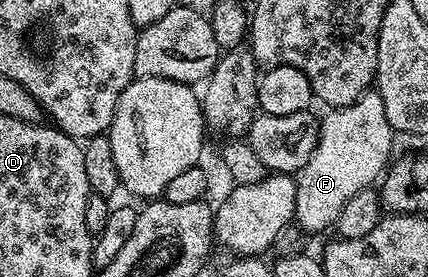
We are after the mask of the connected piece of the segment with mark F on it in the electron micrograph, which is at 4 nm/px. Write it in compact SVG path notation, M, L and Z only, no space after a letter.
M377 92L362 94L352 104L340 106L329 111L326 119L322 118L318 128L318 142L313 152L296 174L296 204L293 221L304 232L310 230L326 230L337 223L340 208L348 204L356 192L371 189L383 177L384 171L392 161L390 149L394 146L396 132L388 124L388 116L384 116L384 100L380 100Z

